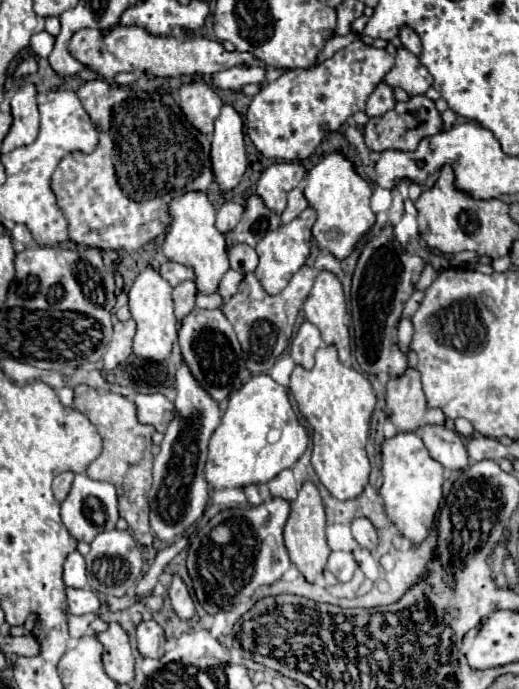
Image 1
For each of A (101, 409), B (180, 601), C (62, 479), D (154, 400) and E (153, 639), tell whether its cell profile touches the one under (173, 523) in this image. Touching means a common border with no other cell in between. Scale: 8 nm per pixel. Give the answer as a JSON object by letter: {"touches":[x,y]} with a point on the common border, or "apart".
{"A":{"touches":[148,499]},"B":"apart","C":"apart","D":{"touches":[172,415]},"E":"apart"}

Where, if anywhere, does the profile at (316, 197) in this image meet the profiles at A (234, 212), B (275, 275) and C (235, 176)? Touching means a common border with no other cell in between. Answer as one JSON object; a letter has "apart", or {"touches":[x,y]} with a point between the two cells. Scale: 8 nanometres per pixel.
{"A":"apart","B":{"touches":[314,221]},"C":"apart"}

